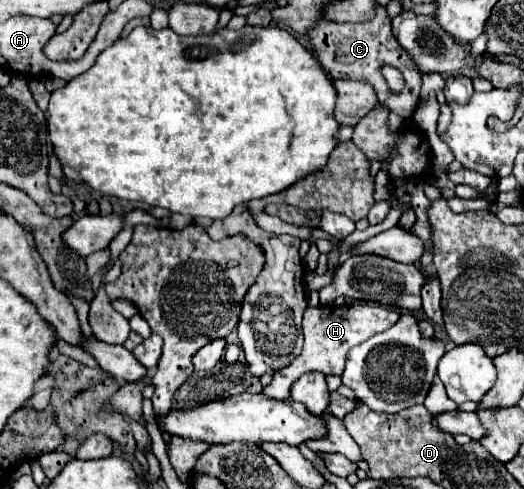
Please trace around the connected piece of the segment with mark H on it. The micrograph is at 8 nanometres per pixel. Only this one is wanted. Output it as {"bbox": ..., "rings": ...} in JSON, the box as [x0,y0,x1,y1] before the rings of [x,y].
{"bbox":[263,304,399,400],"rings":[[[345,304],[345,306],[321,306],[321,308],[307,308],[303,316],[303,334],[305,344],[301,354],[283,370],[273,374],[273,382],[269,386],[263,386],[263,392],[267,398],[273,400],[287,400],[291,384],[309,370],[319,370],[323,374],[337,374],[341,376],[345,368],[345,356],[347,352],[369,340],[371,336],[391,328],[399,320],[399,312],[394,307],[369,304]]]}

